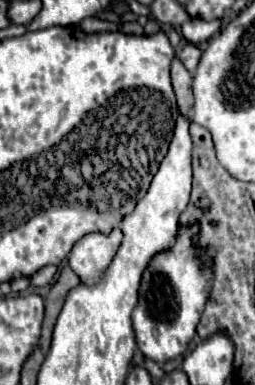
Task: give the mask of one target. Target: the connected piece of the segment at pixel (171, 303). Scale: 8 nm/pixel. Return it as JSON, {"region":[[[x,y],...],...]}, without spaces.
{"region":[[[199,223],[177,227],[177,239],[169,251],[159,251],[145,267],[139,287],[139,303],[133,311],[133,329],[141,353],[157,363],[179,357],[195,337],[195,329],[213,287],[213,257],[193,241],[201,231]]]}

